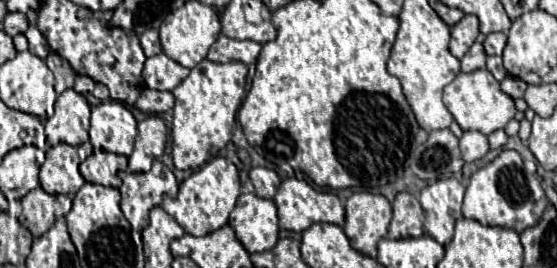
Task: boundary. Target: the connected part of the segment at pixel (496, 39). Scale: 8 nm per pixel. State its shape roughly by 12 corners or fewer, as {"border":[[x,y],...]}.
{"border":[[489,33],[483,41],[487,55],[501,55],[507,43],[505,33]]}

